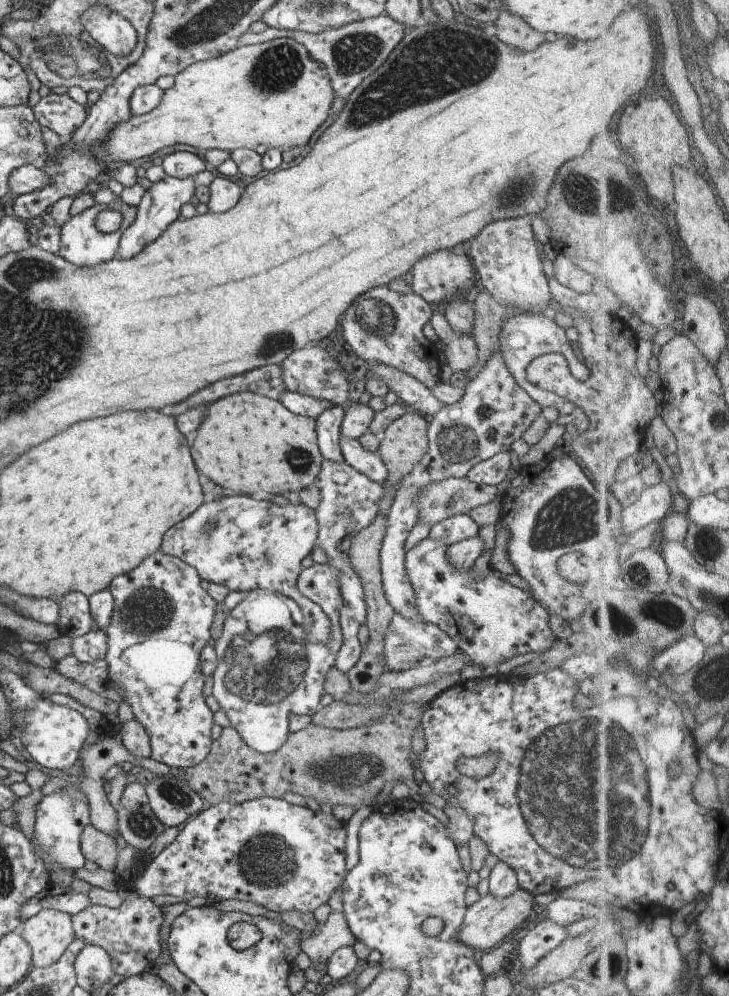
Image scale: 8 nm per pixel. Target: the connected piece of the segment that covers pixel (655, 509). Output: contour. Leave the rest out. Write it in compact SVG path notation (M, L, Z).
M668 482L650 485L640 502L626 509L626 536L629 537L653 522L664 521L674 512L674 502L676 496Z

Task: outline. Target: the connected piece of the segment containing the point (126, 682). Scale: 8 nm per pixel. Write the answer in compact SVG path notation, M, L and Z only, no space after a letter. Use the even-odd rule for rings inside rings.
M161 550L151 554L145 558L134 570L117 576L109 584L108 590L112 593L115 600L114 612L110 619L110 624L105 631L107 634L107 653L105 661L108 663L109 680L111 685L117 685L123 691L123 700L125 700L132 708L135 720L144 727L146 734L149 736L151 744L151 758L163 762L172 768L172 770L183 769L189 771L191 768L200 764L204 758L208 756L211 749L212 736L210 730L215 724L212 716L214 713L208 709L205 703L202 687L204 686L204 673L201 671L202 661L201 654L203 648L210 642L210 626L214 622L214 612L216 612L217 602L200 587L201 578L198 576L197 570L188 566L178 557L173 557L163 553Z

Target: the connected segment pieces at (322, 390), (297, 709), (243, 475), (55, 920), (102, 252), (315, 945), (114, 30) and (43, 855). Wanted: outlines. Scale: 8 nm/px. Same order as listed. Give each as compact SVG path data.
M315 344L306 345L285 358L280 366L283 370L285 387L293 393L326 399L335 405L342 406L348 398L349 391L353 388L351 377L348 376L347 372L344 372L344 368L336 360L332 349L320 349Z
M314 563L299 574L298 587L304 598L322 607L331 622L327 643L311 643L303 633L303 611L285 594L268 589L248 591L246 598L227 614L223 633L216 640L219 658L213 672L213 696L230 719L232 727L259 753L274 753L290 734L292 714L313 715L321 708L323 684L343 643L339 610L343 607L340 571L330 563Z
M240 391L239 393L234 393L233 395L218 399L210 404L207 409L205 420L193 435L191 442L191 455L193 456L196 468L199 470L200 474L204 475L204 478L212 479L212 482L215 482L218 486L222 486L224 490L232 495L248 495L250 497L252 494L256 494L256 492L266 492L266 494L270 492L270 494L281 494L282 496L288 494L288 492L300 492L307 486L314 484L316 477L322 470L321 464L324 459L321 455L321 450L319 449L316 419L294 414L280 401L272 400L267 396L265 397L253 393L252 391Z
M42 909L26 919L20 928L22 938L31 946L32 964L49 967L75 939L71 915L56 909Z
M116 199L112 202L111 208L122 212L122 214L124 214L124 221L118 230L111 233L101 233L94 226L94 218L96 218L98 212L105 210L105 208L107 208L105 204L95 203L95 205L86 209L84 212L72 217L71 220L62 227L59 254L67 261L79 267L91 267L114 258L119 247L122 233L127 228L130 228L134 222L135 216L137 215L137 206L128 205L121 199Z
M331 911L316 935L301 939L301 950L316 968L324 967L340 947L353 946L355 938L348 928L344 913Z
M102 4L86 8L80 22L89 36L115 57L128 56L136 48L137 32L134 25Z
M74 784L59 789L51 795L43 795L36 806L35 831L31 845L38 858L43 860L49 874L54 868L71 870L82 869L85 862L80 848L80 835L84 827L91 822L91 808L88 798L78 791Z

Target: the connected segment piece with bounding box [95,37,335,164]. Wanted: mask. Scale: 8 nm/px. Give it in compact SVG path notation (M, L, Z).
M290 37L272 39L253 45L238 46L234 50L228 51L219 57L196 61L182 72L179 72L174 78L174 86L164 91L163 99L155 109L152 109L148 114L142 116L131 116L126 122L118 123L115 126L115 129L110 133L109 139L105 144L98 148L98 152L95 150L95 155L98 154L97 157L99 159L102 159L106 164L117 160L130 162L130 160L138 160L138 158L152 156L152 154L160 152L162 148L168 148L168 146L174 146L174 144L186 144L186 146L189 144L190 146L194 146L194 148L198 148L201 152L214 150L216 148L222 151L228 151L229 153L239 148L254 150L254 148L260 146L260 144L266 146L267 149L281 150L287 150L290 147L303 147L310 142L312 134L326 122L326 118L328 118L328 114L330 114L328 110L330 110L330 106L332 106L332 102L335 98L335 90L332 88L328 69L321 62L318 62L310 56L305 44Z

